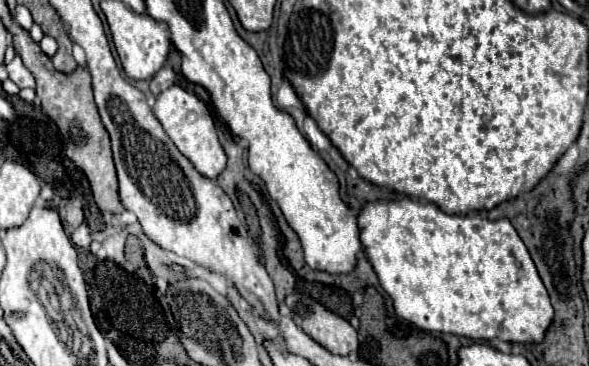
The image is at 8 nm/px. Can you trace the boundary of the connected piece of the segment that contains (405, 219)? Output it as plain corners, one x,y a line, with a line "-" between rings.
403,198
399,202
367,202
365,208
359,212
359,228
361,228
361,242
365,246
365,252
369,256
369,262
373,264
377,276
379,276
379,284
381,288
393,298
393,306
399,318
419,326
421,330
429,330
429,332
445,332
445,334
457,334
457,336
465,336
471,340
505,340
511,344
531,344
531,342
541,342
543,334
547,334
547,326
551,326
551,318
555,316
555,310
551,306
549,294
543,286
543,280
539,278
539,272
535,268
535,262
527,250
527,246
523,244
523,240
519,238
517,230
513,228
513,224
507,218
501,220
487,220
481,218
479,214
465,214
465,216
457,216
457,214
445,214
441,212
435,204
431,202
417,202
411,198

